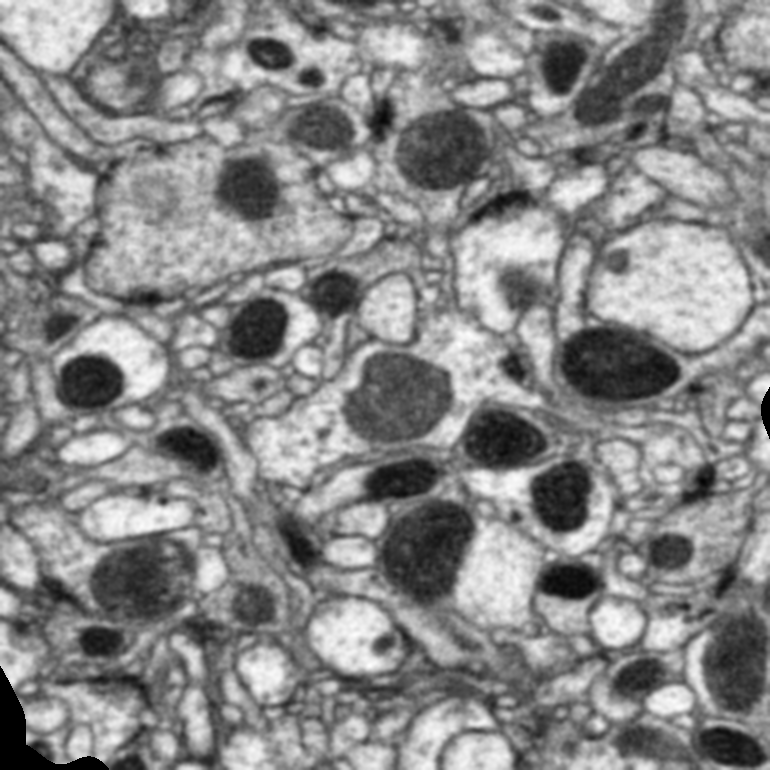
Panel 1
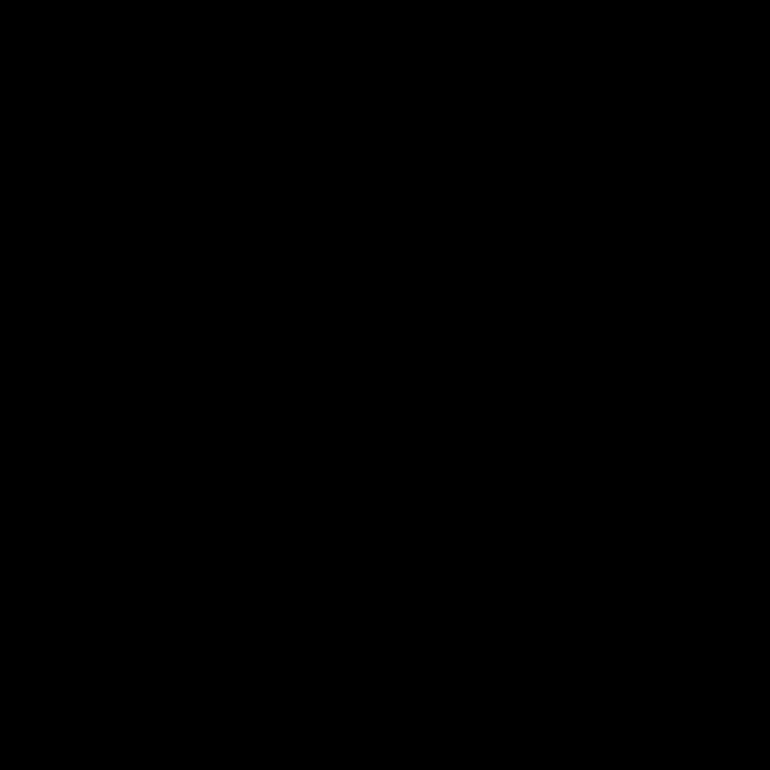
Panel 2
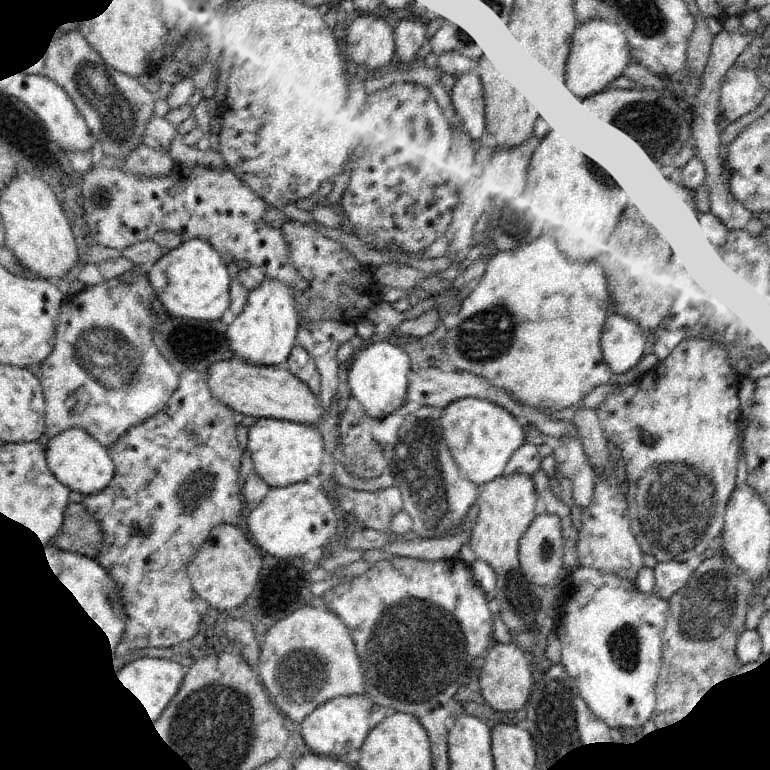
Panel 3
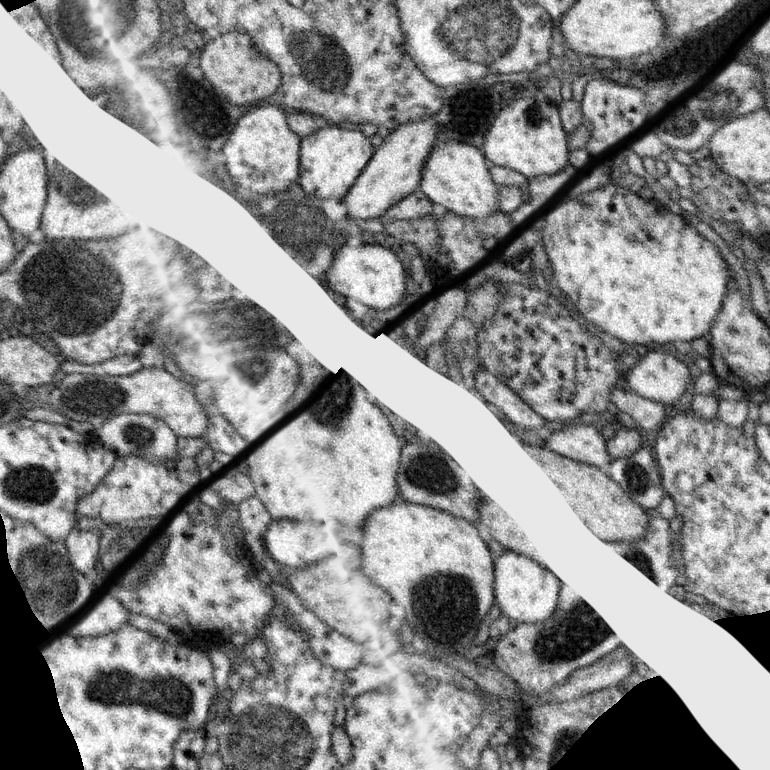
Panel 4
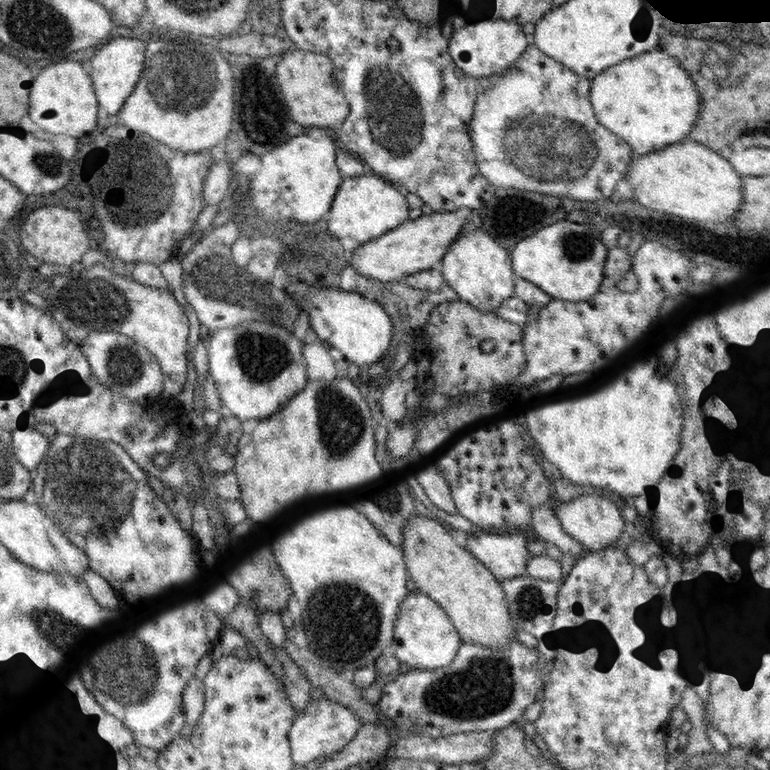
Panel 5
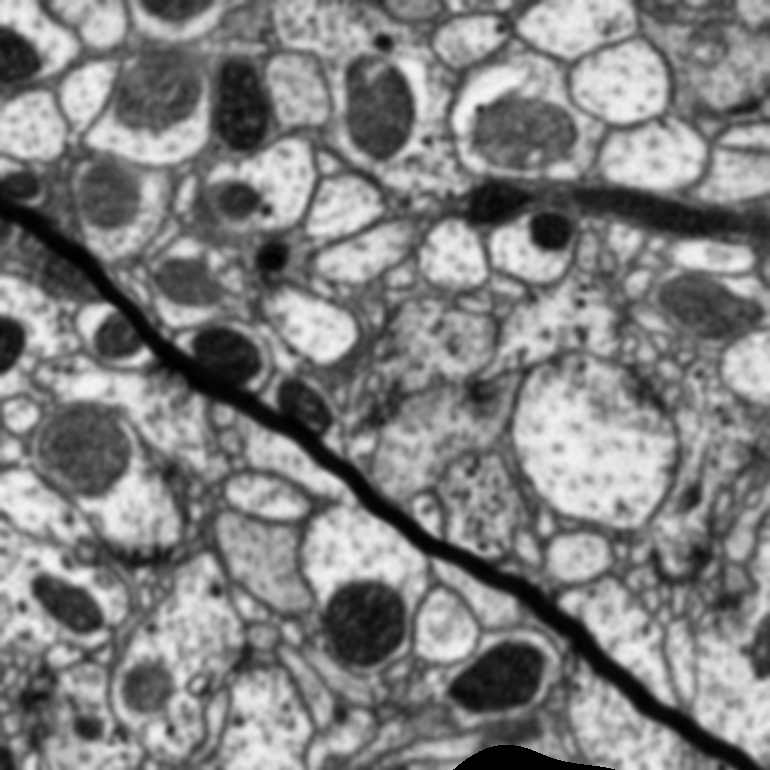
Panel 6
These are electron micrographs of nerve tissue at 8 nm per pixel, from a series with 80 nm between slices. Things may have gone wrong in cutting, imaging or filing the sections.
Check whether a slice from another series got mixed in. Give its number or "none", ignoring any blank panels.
1

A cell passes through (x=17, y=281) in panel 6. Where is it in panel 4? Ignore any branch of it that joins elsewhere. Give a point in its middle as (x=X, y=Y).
(x=34, y=468)

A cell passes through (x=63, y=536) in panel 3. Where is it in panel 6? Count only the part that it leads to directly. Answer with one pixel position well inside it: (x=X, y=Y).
(x=417, y=3)

